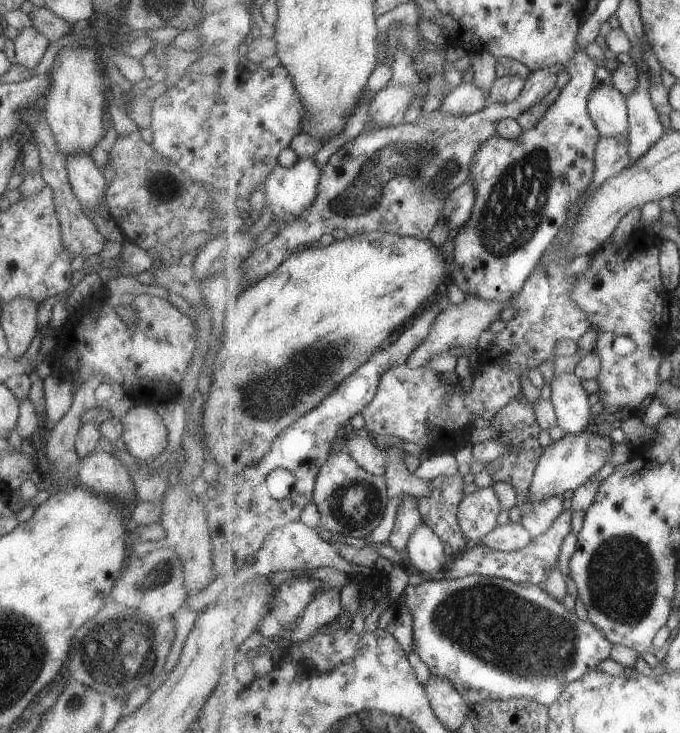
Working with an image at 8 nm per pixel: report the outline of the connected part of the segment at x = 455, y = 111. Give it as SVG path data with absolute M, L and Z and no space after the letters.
M472 80L462 82L444 98L439 110L443 114L457 117L475 114L490 103L489 96L490 90L488 94L485 94L485 90L475 86Z

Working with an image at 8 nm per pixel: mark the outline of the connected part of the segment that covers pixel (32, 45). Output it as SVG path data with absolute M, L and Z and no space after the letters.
M32 26L23 27L12 40L14 48L14 62L23 69L32 70L41 60L49 45L48 40Z

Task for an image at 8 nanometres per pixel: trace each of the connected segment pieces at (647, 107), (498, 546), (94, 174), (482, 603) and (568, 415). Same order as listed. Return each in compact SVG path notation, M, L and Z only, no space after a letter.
M641 69L637 88L628 94L629 140L632 165L664 135L663 124L659 122L659 112L650 94L649 71Z
M507 523L497 526L483 538L483 545L498 551L518 551L529 546L535 536L520 523Z
M87 153L66 154L64 165L69 184L81 208L92 209L96 212L105 182L102 172L95 166L91 155Z
M472 574L460 579L425 580L420 585L407 585L397 598L397 603L408 607L412 611L416 642L414 652L427 664L432 675L449 679L453 686L456 686L461 694L463 694L471 707L475 706L478 702L506 701L513 697L525 697L550 707L563 694L563 691L568 689L569 685L584 677L588 672L597 671L599 662L610 658L615 646L605 636L605 633L594 625L591 619L582 619L578 614L575 614L574 610L565 608L565 604L562 601L546 593L546 590L542 589L541 586L531 583L516 583L501 577Z
M574 372L558 374L554 378L551 382L551 402L557 425L565 434L581 432L589 424L589 392L583 388L583 382Z

